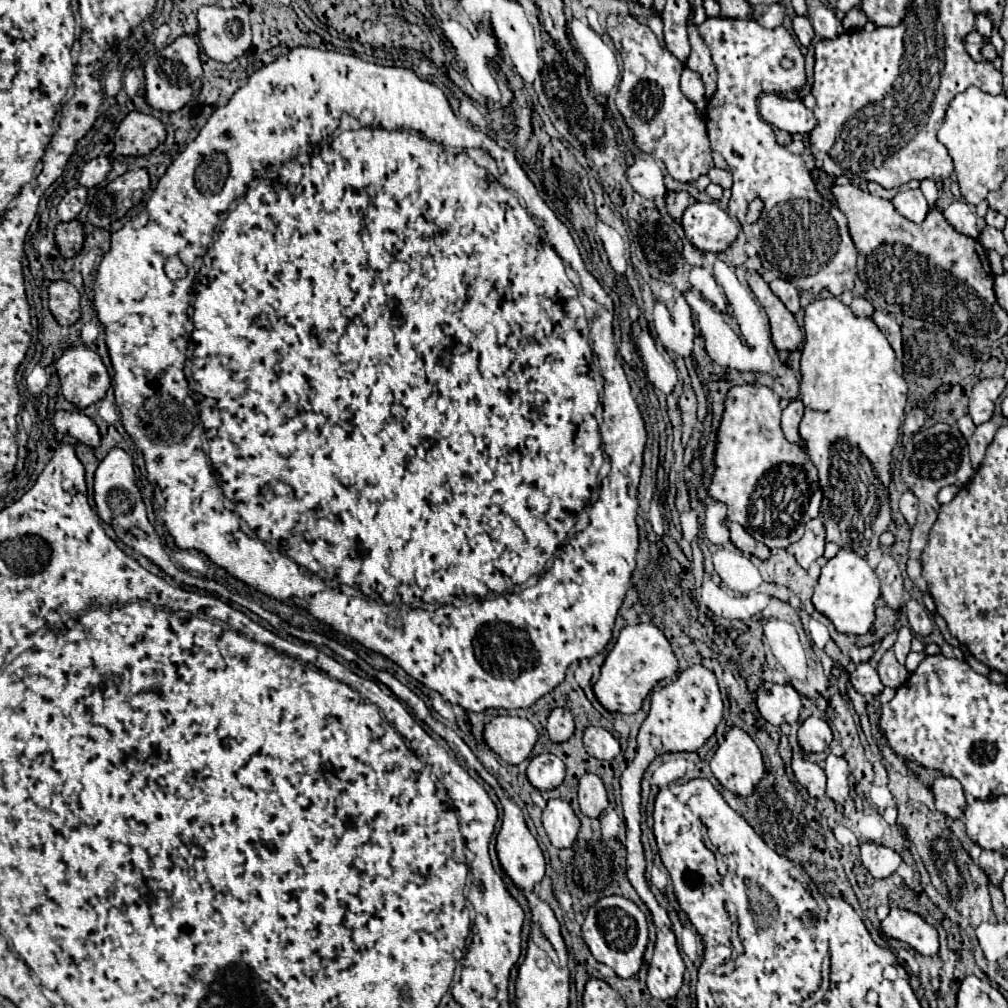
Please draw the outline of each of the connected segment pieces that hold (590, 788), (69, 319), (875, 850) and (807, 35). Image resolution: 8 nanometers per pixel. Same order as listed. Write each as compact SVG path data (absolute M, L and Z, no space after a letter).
M584 774L580 778L578 802L580 802L580 810L588 818L598 818L606 810L606 806L608 806L606 788L596 774Z
M56 280L50 284L48 304L50 304L52 316L62 326L70 326L80 318L80 294L66 280Z
M864 842L860 846L860 858L874 878L888 878L902 864L902 858L896 850L876 842Z
M796 16L794 18L794 32L796 32L802 46L810 46L810 42L814 38L814 30L812 30L812 24L806 16Z

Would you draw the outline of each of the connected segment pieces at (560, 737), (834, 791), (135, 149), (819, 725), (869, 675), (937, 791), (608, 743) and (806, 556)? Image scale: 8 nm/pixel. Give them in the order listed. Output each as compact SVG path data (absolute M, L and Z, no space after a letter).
M554 708L548 716L548 736L552 742L566 742L574 736L574 716L568 708Z
M828 754L824 760L824 772L828 776L828 786L826 786L826 796L832 798L834 802L844 802L848 798L848 762L844 756Z
M138 110L130 112L116 130L114 144L122 156L144 156L166 140L166 124Z
M810 716L798 730L798 742L806 752L824 752L832 742L832 728L826 720Z
M862 662L856 666L856 670L850 674L850 682L860 694L872 694L878 696L884 690L884 684L878 678L876 668L870 662Z
M938 774L934 784L932 784L936 808L950 816L950 818L960 818L966 810L966 800L964 800L964 790L962 784L956 778L950 778L946 774Z
M586 728L584 746L586 752L598 760L612 760L620 754L620 742L606 728Z
M812 518L806 524L804 536L794 544L794 556L802 568L808 568L824 554L826 544L826 526L822 526L822 518Z

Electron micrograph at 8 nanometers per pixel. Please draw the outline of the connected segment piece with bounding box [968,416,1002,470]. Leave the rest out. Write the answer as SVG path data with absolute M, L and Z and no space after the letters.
M992 416L986 424L978 426L976 432L972 434L972 438L968 440L968 446L970 446L970 458L972 458L972 468L978 470L982 458L984 458L984 452L988 448L988 444L992 442L996 430L1000 428L1000 422L1002 418L1000 416Z

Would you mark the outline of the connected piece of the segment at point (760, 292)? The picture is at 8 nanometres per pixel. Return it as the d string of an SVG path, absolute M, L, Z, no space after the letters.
M748 270L746 280L770 318L772 342L774 342L776 350L790 350L790 352L796 350L800 346L800 342L804 340L804 334L802 334L800 326L796 324L794 316L786 310L782 300L770 290L770 286L762 280L762 276L758 272Z

